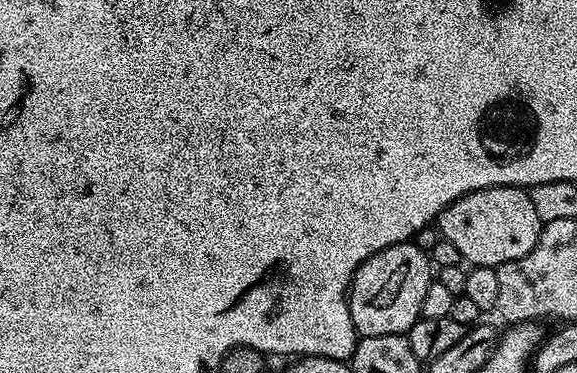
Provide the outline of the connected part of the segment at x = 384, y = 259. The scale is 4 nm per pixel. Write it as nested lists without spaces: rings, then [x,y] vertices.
[[[414,241],[398,242],[365,260],[351,277],[347,307],[359,338],[406,334],[421,317],[421,300],[425,300],[425,288],[433,281],[433,263],[426,249],[415,246]]]

